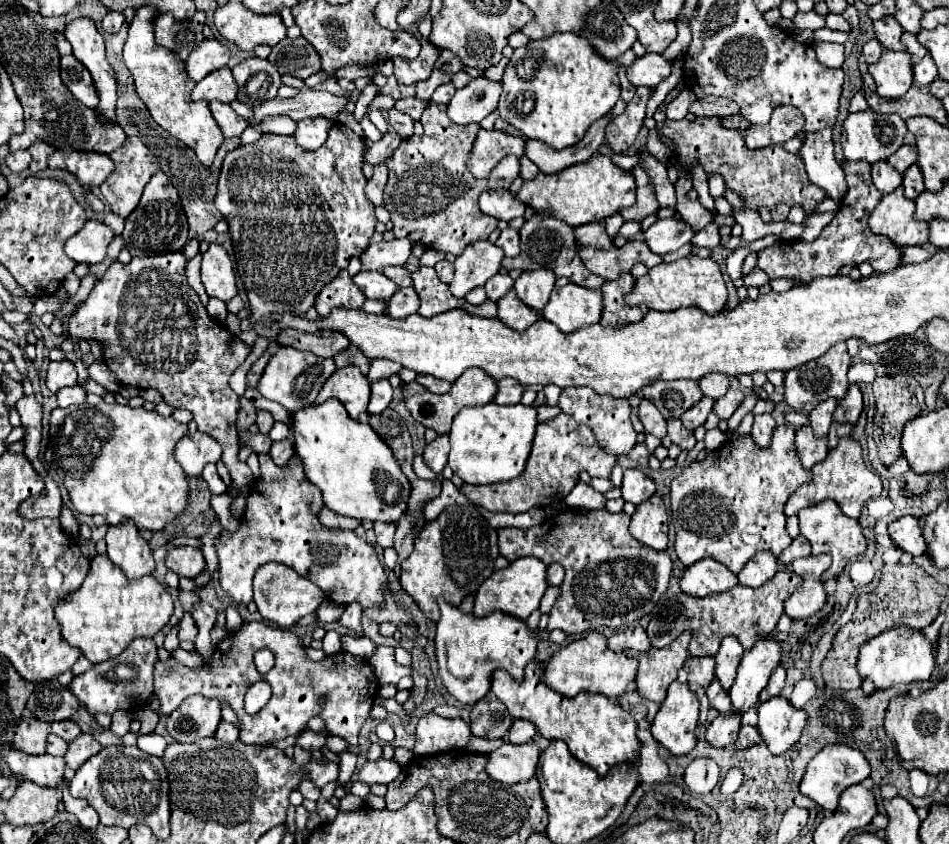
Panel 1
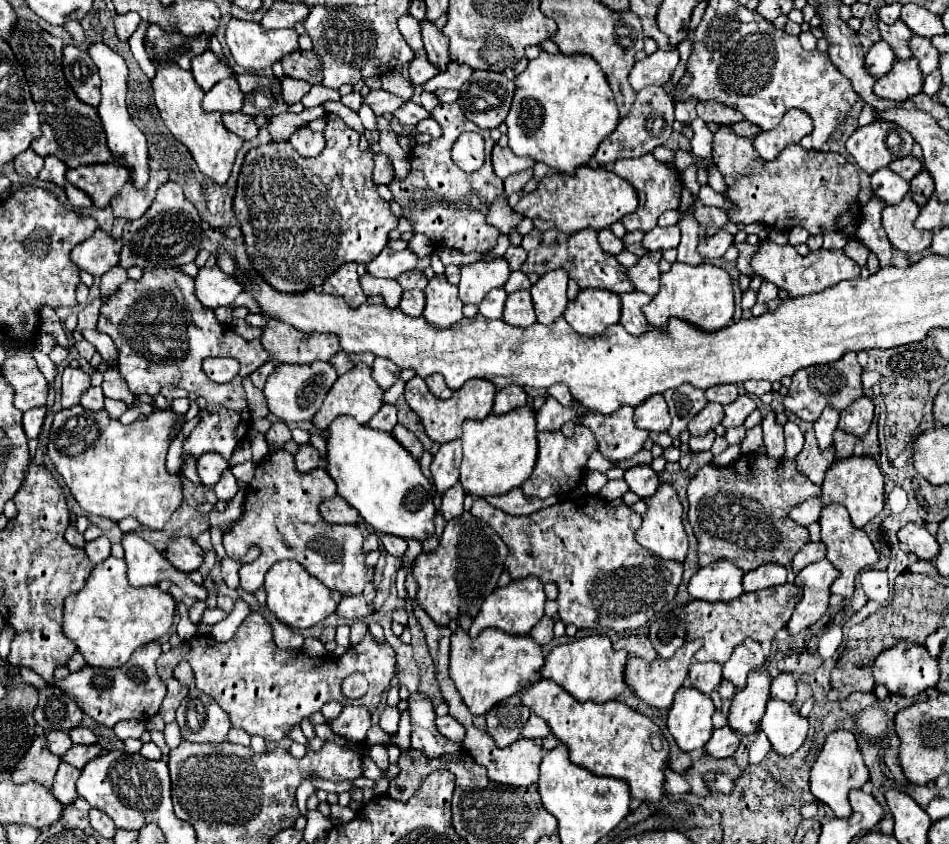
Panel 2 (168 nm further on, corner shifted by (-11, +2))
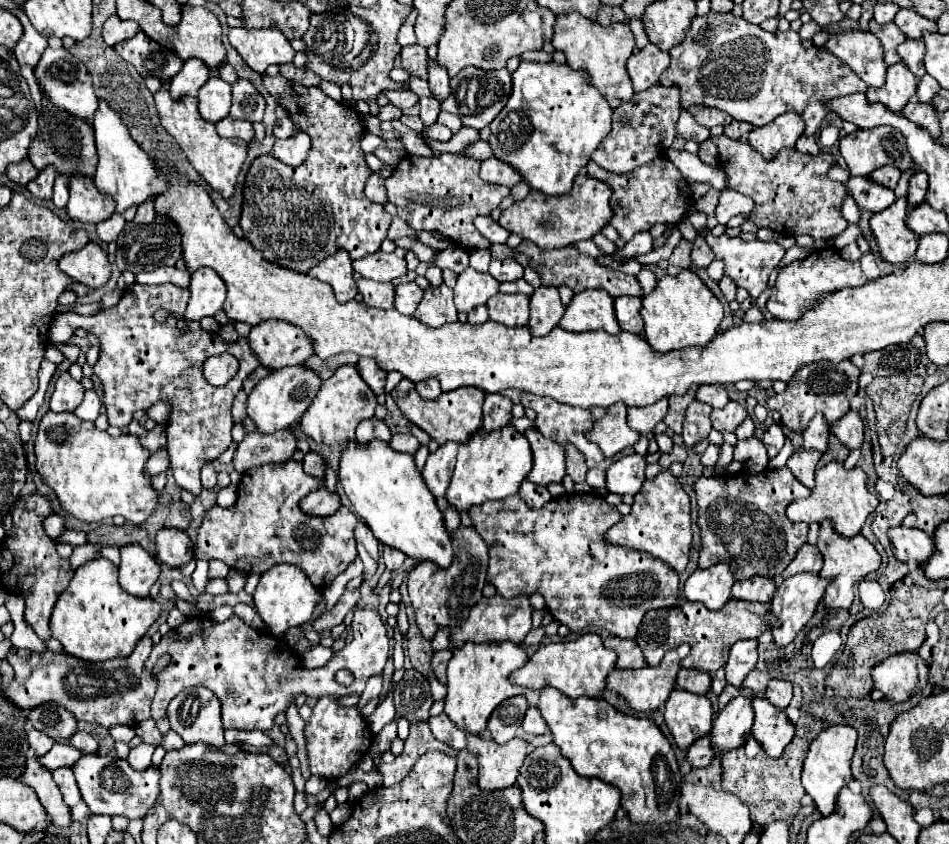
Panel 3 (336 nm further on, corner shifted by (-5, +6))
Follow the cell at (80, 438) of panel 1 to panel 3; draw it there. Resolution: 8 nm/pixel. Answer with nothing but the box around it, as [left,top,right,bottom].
[36,412,158,524]

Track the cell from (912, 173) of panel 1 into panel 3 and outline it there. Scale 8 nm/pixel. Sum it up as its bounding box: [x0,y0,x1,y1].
[908,172,928,208]

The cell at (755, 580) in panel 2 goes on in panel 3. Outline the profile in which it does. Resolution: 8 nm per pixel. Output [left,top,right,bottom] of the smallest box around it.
[732,576,776,602]

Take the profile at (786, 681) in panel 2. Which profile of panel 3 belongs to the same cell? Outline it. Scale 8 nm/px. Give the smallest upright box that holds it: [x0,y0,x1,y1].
[766,680,792,710]

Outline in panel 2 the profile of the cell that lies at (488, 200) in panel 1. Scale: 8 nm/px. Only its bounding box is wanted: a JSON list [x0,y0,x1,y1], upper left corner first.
[486,198,522,234]

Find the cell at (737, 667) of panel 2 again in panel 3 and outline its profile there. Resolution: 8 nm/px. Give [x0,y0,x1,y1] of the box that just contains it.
[726,640,758,686]

